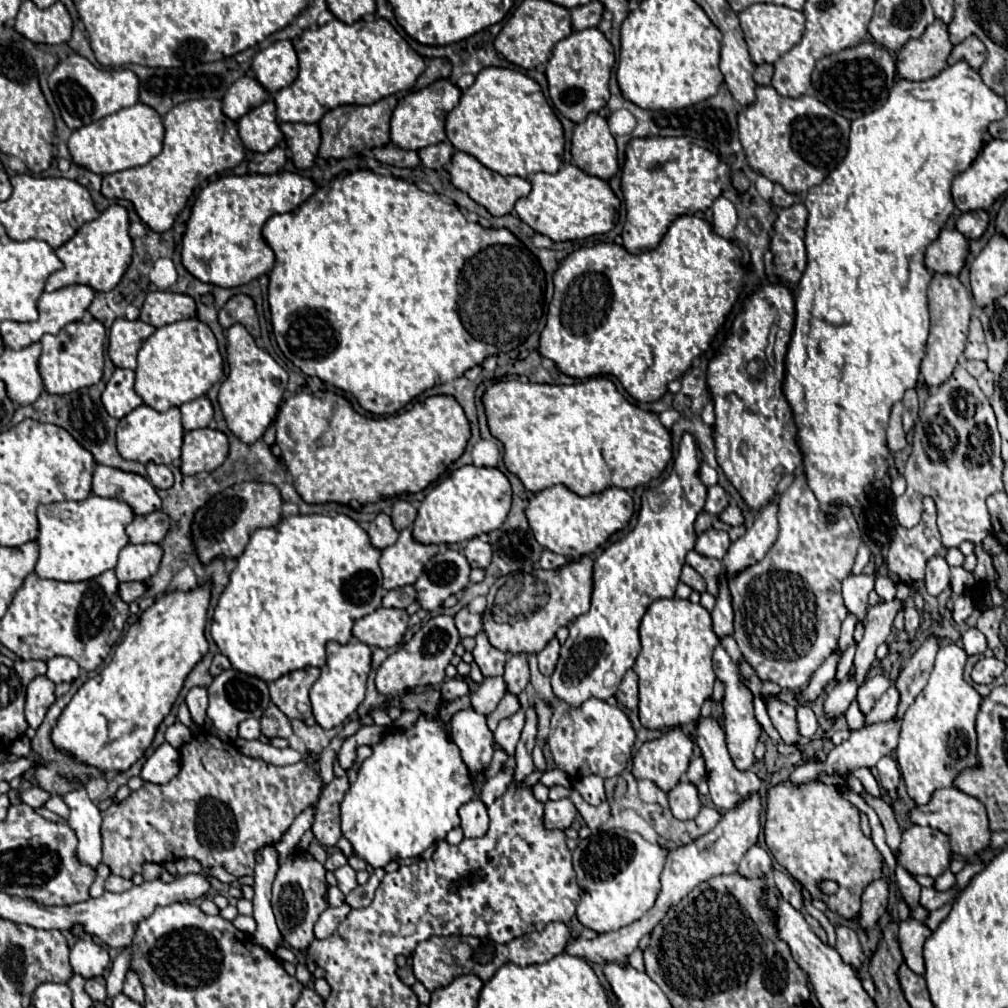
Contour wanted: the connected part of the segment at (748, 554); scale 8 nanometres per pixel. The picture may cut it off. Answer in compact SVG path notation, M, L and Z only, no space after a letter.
M771 501L767 507L759 511L759 515L753 521L753 527L749 527L743 537L731 543L727 555L723 557L725 571L739 573L741 569L761 561L765 553L771 549L773 541L777 539L777 533L777 503Z

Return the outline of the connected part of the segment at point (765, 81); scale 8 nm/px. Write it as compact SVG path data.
M767 63L757 65L757 71L755 71L757 85L769 85L771 77L773 77L773 65L767 65Z

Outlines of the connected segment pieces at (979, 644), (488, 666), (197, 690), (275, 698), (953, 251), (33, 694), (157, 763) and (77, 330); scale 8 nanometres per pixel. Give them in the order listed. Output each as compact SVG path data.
M971 627L963 633L963 649L967 651L967 655L979 655L979 653L985 653L987 649L987 641L985 641L985 635Z
M483 631L475 637L475 641L477 641L477 645L473 649L473 659L479 665L481 673L485 677L499 677L503 673L507 655L503 651L495 649Z
M193 687L187 695L187 707L191 711L191 719L193 723L203 729L205 725L205 711L207 711L207 689L203 687Z
M309 667L291 671L277 681L269 683L271 701L289 717L289 719L305 719L305 715L311 711L309 703L309 691L313 683L319 679L319 669Z
M941 229L939 237L927 247L925 265L933 273L959 275L969 255L969 241L957 229Z
M47 675L35 677L27 685L27 695L25 695L25 719L27 723L37 729L43 723L43 717L47 709L55 701L55 683L47 679Z
M163 743L143 765L141 779L149 783L167 783L179 773L179 751Z
M75 321L65 325L57 335L41 337L43 353L39 359L39 373L45 383L45 391L53 395L65 395L81 387L97 385L103 377L103 345L105 345L105 327L101 321Z

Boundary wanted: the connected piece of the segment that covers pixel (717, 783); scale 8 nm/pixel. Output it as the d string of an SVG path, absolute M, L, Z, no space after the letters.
M703 719L697 725L697 745L701 749L701 755L705 759L705 767L707 767L707 783L709 783L709 791L711 791L711 799L717 807L723 809L735 809L741 801L745 801L751 793L755 793L761 785L761 781L757 779L757 775L749 773L749 771L739 771L733 761L731 755L727 751L725 745L725 733L721 729L721 725L713 719Z

